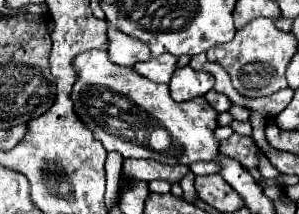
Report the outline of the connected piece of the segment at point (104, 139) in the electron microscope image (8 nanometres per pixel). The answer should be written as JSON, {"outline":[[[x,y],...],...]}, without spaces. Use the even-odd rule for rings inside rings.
{"outline":[[[105,49],[81,53],[73,59],[73,67],[77,71],[77,81],[71,91],[75,113],[83,125],[93,131],[95,139],[101,141],[105,151],[119,151],[123,157],[135,159],[157,159],[167,165],[191,165],[215,157],[215,151],[219,149],[219,141],[213,137],[217,113],[205,97],[177,103],[169,95],[169,85],[149,81],[135,69],[111,63]],[[155,129],[165,129],[171,135],[171,149],[177,143],[177,153],[169,153],[169,149],[151,149],[149,137]]]}

